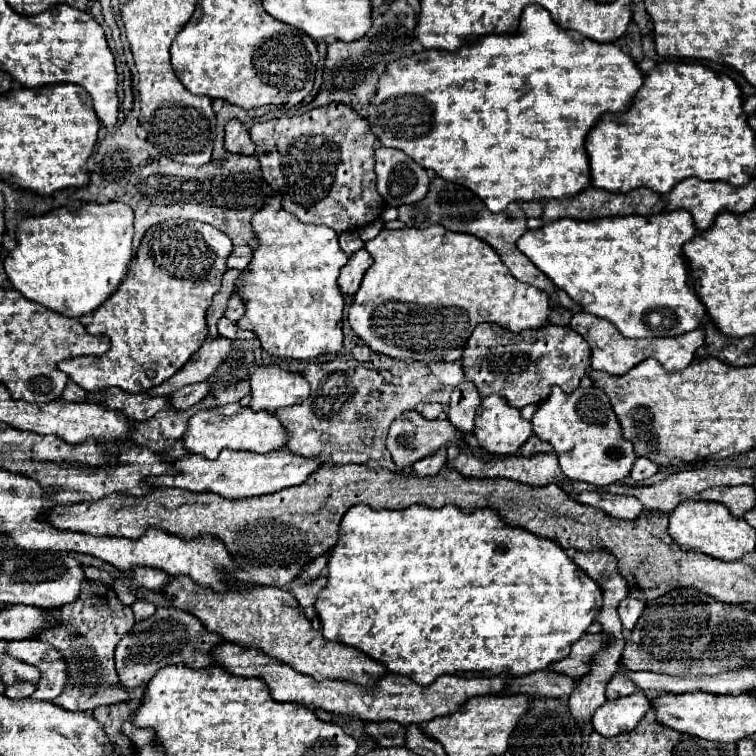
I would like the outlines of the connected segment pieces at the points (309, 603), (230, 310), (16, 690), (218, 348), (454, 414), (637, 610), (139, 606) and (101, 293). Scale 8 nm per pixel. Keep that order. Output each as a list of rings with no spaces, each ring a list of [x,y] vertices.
[[[322,575],[322,577],[318,577],[316,581],[306,583],[306,585],[302,585],[302,583],[290,583],[290,585],[288,585],[288,589],[294,593],[294,597],[298,599],[300,607],[304,609],[304,615],[306,615],[310,621],[316,617],[316,607],[314,607],[314,603],[316,603],[318,593],[326,587],[326,581],[328,581],[326,575]]]
[[[236,291],[234,295],[232,295],[232,299],[228,301],[228,307],[226,307],[226,317],[230,317],[230,321],[240,321],[242,319],[242,315],[246,313],[246,303],[244,303],[244,299],[240,297],[240,293]]]
[[[18,681],[10,687],[6,687],[6,695],[16,699],[16,697],[30,697],[36,691],[36,683],[28,683],[28,681]]]
[[[208,311],[206,321],[208,321],[210,339],[204,341],[204,345],[194,353],[194,357],[174,377],[170,377],[168,381],[164,381],[162,385],[154,389],[148,389],[150,395],[172,395],[174,391],[182,389],[184,385],[204,381],[218,369],[218,365],[222,365],[222,361],[226,361],[226,357],[230,357],[230,353],[234,351],[232,341],[226,337],[220,337],[216,331],[216,321],[220,317],[222,315],[212,315]]]
[[[464,381],[452,391],[450,407],[448,407],[448,419],[450,423],[464,435],[468,435],[474,429],[474,415],[480,405],[480,395],[474,383]]]
[[[626,597],[626,599],[622,599],[622,603],[618,605],[618,615],[620,615],[620,619],[622,619],[622,625],[624,625],[624,629],[634,629],[634,625],[636,625],[636,621],[638,621],[638,617],[642,615],[642,611],[644,611],[644,601],[638,601],[638,599],[634,599],[634,597]]]
[[[136,601],[136,603],[132,605],[132,611],[134,611],[136,621],[146,621],[146,619],[150,619],[150,617],[154,615],[156,607],[154,607],[152,603],[148,603],[148,601]]]
[[[86,203],[80,209],[54,209],[40,217],[28,217],[18,225],[18,245],[4,261],[4,269],[14,289],[60,315],[82,317],[96,311],[122,283],[132,261],[134,213],[126,203]]]

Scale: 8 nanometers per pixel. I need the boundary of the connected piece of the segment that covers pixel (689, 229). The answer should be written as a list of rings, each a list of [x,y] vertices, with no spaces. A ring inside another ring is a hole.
[[[684,209],[592,221],[558,219],[518,239],[518,249],[586,313],[614,323],[632,339],[674,337],[698,329],[706,309],[688,281],[682,247],[696,235]]]

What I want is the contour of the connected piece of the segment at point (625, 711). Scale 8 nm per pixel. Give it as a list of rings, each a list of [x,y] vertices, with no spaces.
[[[638,691],[616,701],[606,701],[592,717],[592,727],[604,737],[630,733],[650,709],[650,699]]]

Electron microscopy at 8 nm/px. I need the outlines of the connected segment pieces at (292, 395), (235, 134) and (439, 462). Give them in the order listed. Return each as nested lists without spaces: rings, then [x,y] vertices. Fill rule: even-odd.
[[[258,367],[250,377],[250,409],[278,411],[306,401],[310,385],[300,373],[290,373],[280,367]]]
[[[232,119],[226,125],[224,147],[230,153],[242,153],[242,155],[252,155],[254,149],[256,149],[256,145],[252,143],[252,139],[248,135],[248,127],[242,121],[238,121],[238,119]]]
[[[442,449],[440,453],[434,453],[434,455],[418,461],[418,463],[414,463],[412,465],[412,473],[418,475],[418,477],[420,475],[422,477],[434,477],[444,469],[444,463],[446,463],[446,451]]]

